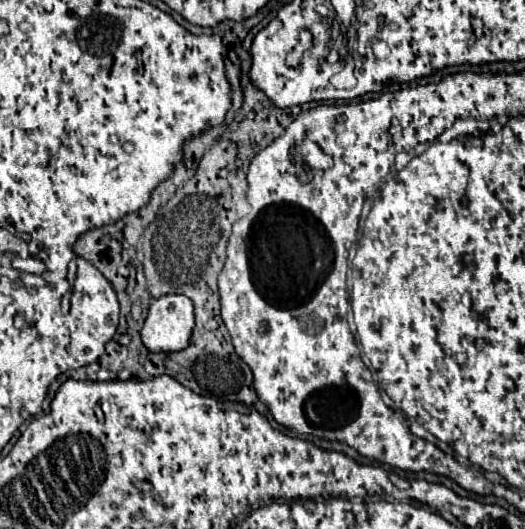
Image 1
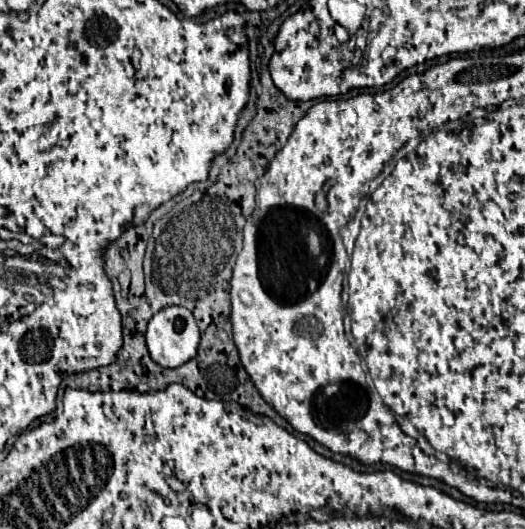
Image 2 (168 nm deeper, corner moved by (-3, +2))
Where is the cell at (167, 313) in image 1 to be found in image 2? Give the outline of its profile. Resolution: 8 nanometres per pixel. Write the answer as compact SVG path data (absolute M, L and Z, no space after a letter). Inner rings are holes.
M167 307L149 321L147 347L161 367L175 369L197 355L199 327L185 307Z

